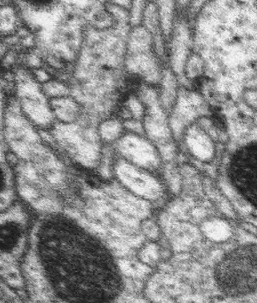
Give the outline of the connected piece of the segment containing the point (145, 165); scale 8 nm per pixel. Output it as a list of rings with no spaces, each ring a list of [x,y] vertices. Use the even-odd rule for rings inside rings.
[[[125,131],[113,144],[113,147],[128,162],[141,167],[141,169],[151,173],[158,173],[161,170],[161,154],[155,145],[153,145],[153,142],[146,136]]]

